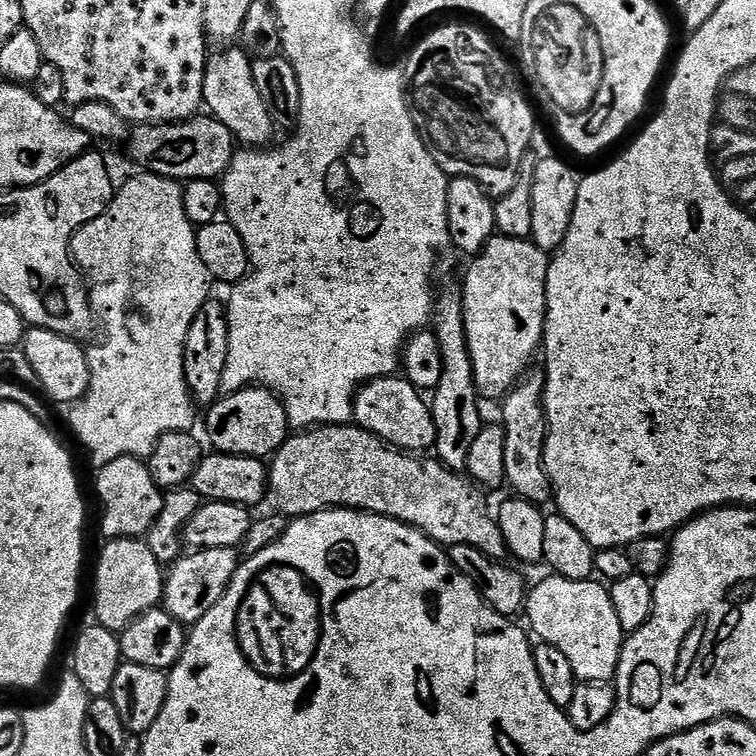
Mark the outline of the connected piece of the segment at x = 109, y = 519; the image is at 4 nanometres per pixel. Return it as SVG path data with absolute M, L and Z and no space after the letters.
M132 456L120 457L103 465L96 476L96 492L104 507L100 528L108 540L147 537L164 505L165 493L154 482L147 463Z

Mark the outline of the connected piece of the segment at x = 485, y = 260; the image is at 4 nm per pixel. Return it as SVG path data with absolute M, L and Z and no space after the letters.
M499 234L493 235L488 241L488 245L471 261L472 264L468 268L468 273L464 276L464 288L462 287L462 295L464 298L464 325L466 326L466 342L470 350L470 362L474 366L474 382L476 383L476 391L480 393L485 401L496 400L503 401L504 397L524 379L526 373L533 367L532 359L537 359L538 353L542 348L544 338L544 323L546 322L546 314L548 313L548 299L546 298L546 282L548 280L548 262L549 253L543 252L538 245L533 244L531 239L519 240L518 238L510 238Z

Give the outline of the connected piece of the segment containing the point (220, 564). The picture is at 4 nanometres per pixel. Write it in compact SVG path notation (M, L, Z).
M230 547L213 550L202 548L181 555L180 559L169 567L165 577L162 601L165 611L182 625L196 624L222 599L239 565L239 551Z

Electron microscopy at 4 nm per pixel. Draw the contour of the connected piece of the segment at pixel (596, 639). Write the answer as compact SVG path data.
M548 574L541 584L531 585L527 616L531 635L537 641L558 646L570 661L570 670L574 670L577 681L586 684L615 681L622 668L626 633L618 623L611 591L599 579L571 580Z

